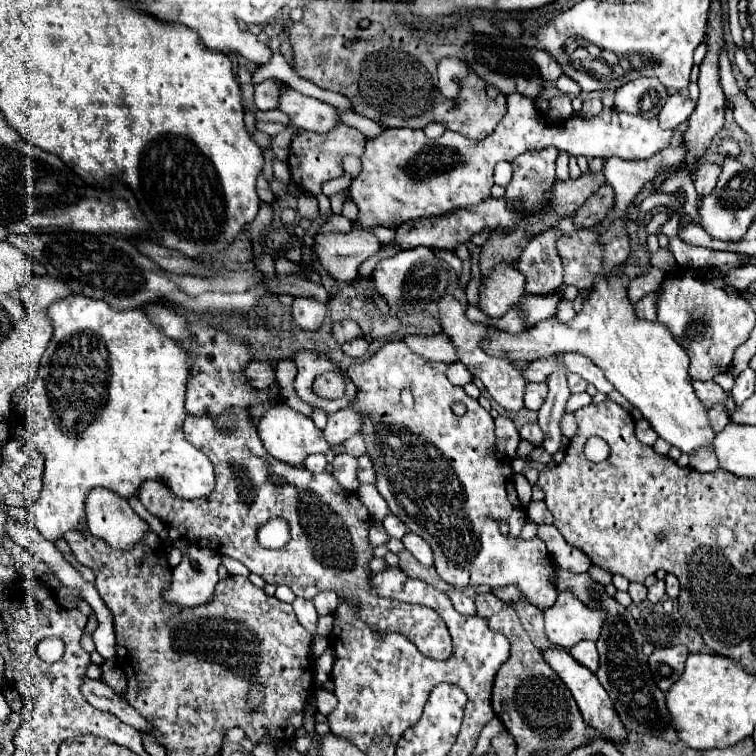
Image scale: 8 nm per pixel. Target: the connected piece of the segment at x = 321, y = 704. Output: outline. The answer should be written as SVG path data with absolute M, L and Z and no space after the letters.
M319 690L317 692L317 710L323 714L323 716L329 716L333 710L337 708L337 698L331 694L331 692L327 692L327 690Z

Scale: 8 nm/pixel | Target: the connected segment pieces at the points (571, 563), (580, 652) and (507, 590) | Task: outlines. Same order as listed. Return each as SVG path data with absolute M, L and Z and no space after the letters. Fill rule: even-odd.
M539 526L537 536L545 542L549 554L557 560L561 568L573 572L587 572L591 568L591 558L583 550L567 544L565 538L555 530L555 526Z
M581 640L581 642L577 642L573 648L569 648L569 652L571 652L571 656L573 656L579 664L585 664L591 672L597 672L599 656L597 656L595 642L591 642L591 640Z
M505 586L505 588L491 588L493 594L497 594L503 602L509 602L509 600L525 600L525 596L515 588L515 586Z

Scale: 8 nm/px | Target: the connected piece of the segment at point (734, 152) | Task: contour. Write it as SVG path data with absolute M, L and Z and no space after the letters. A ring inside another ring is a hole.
M725 138L725 140L719 140L719 144L717 144L717 152L719 152L723 158L739 158L741 148L739 148L739 144L737 144L735 140Z

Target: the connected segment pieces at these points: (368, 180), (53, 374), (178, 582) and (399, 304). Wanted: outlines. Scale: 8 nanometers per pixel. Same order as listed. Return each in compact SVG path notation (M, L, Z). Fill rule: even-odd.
M511 94L511 96L507 98L507 102L509 102L509 114L505 114L505 118L503 118L501 124L495 128L493 134L489 134L485 140L479 140L479 142L477 142L477 140L469 140L469 138L463 138L461 134L451 134L451 132L445 132L443 136L439 136L439 138L435 138L435 140L429 140L429 138L425 136L423 130L411 130L411 128L397 128L397 130L393 128L393 130L387 130L387 132L375 136L375 138L367 138L367 142L365 142L365 152L363 152L363 156L361 156L361 164L363 164L361 174L353 180L353 184L351 184L349 188L350 198L359 209L357 222L355 222L355 224L357 224L359 228L367 228L367 226L387 226L387 228L395 228L395 226L399 226L401 222L417 220L417 218L421 218L421 216L437 216L437 214L445 214L445 212L449 212L449 210L455 210L455 208L461 208L461 206L471 206L471 204L475 204L475 202L481 202L483 198L487 198L487 196L491 194L491 186L493 186L493 168L495 168L495 164L501 162L501 160L511 162L515 156L523 154L523 152L527 152L527 150L543 150L543 148L555 146L557 150L565 150L565 152L571 154L571 156L603 158L603 160L605 160L605 158L611 158L611 156L617 156L617 158L623 158L623 160L641 160L641 158L651 158L653 154L657 154L657 152L661 152L663 148L667 148L669 142L671 142L671 136L673 136L671 130L661 130L661 128L657 126L657 120L655 120L655 118L645 120L645 118L641 118L641 116L625 114L625 112L621 112L621 110L617 112L615 108L611 108L611 110L605 108L599 116L589 118L589 120L569 118L569 120L565 120L565 122L559 122L559 126L555 126L555 124L547 124L547 122L543 120L543 116L537 114L535 104L533 104L531 98L525 98L525 96L521 96L521 94Z
M69 294L61 300L57 300L55 304L51 304L47 314L53 320L53 338L51 338L51 342L49 342L43 358L41 358L41 370L39 370L37 378L23 392L25 402L23 402L23 406L19 406L19 414L21 414L23 424L25 424L25 438L29 442L33 442L33 446L37 446L37 450L45 456L45 472L43 472L45 488L43 488L39 500L35 500L29 506L33 524L41 532L41 536L45 536L47 540L57 540L67 530L73 530L75 524L81 518L85 518L85 510L83 510L85 494L87 494L87 490L91 490L95 486L109 488L109 490L121 494L123 498L129 498L137 492L137 488L141 486L143 480L161 480L181 498L195 500L195 498L209 496L215 490L213 466L211 466L209 458L201 450L191 446L183 436L183 420L187 416L185 394L187 394L187 380L189 380L189 358L187 358L185 350L175 340L167 338L161 332L161 328L151 322L151 318L145 310L137 310L137 308L135 310L115 310L111 304L107 304L103 300L93 300L93 298L87 298L81 294Z
M189 546L179 566L171 572L169 588L163 590L163 600L179 608L197 608L215 600L215 586L219 582L217 568L221 556L213 550Z
M419 246L413 250L403 250L397 252L391 258L385 258L377 264L373 276L371 276L377 292L385 296L389 314L391 316L403 316L403 314L415 314L415 312L425 312L429 302L437 302L447 288L447 266L441 262L431 248Z

